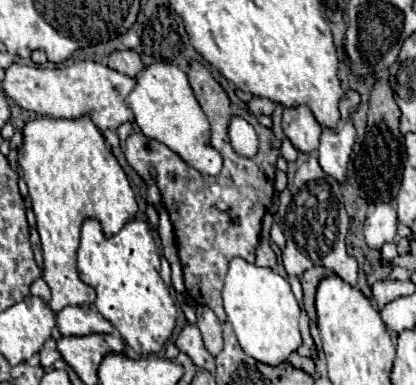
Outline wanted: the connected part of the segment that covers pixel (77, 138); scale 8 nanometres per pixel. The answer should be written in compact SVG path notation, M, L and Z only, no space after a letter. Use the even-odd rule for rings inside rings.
M40 118L28 122L22 134L24 142L18 148L18 164L28 186L42 242L42 278L52 292L48 308L58 314L66 306L94 304L96 292L78 278L76 270L80 228L84 220L94 218L100 222L106 238L118 234L138 210L134 190L106 140L88 118Z

